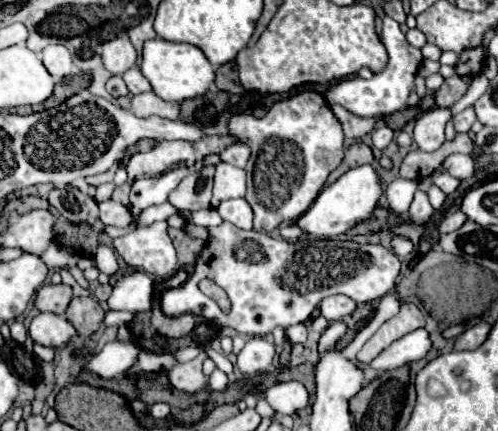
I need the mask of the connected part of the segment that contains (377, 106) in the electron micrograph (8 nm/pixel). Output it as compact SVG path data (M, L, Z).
M385 16L383 18L383 44L389 52L389 64L381 74L375 74L371 80L361 80L361 78L353 78L353 80L341 80L339 84L335 84L329 92L327 92L327 100L329 104L339 104L345 110L349 110L351 114L357 114L361 118L377 118L377 116L387 116L393 114L401 108L407 106L407 98L409 94L415 90L415 76L417 76L417 68L423 60L421 50L413 48L407 40L405 34L399 30L399 24Z

